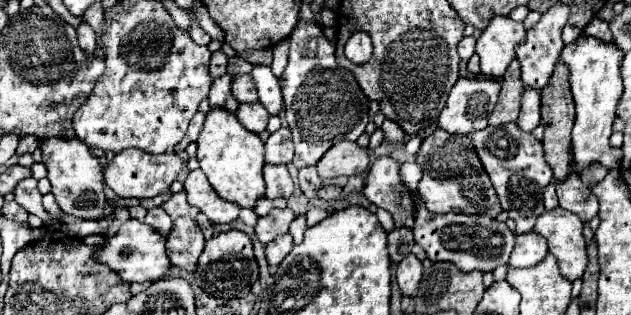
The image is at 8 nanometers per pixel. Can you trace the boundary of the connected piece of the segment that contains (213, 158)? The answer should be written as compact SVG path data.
M212 108L206 114L204 128L198 136L198 160L202 172L208 176L212 188L228 202L240 208L254 208L260 198L264 198L266 184L262 176L264 168L264 144L254 134L248 132L234 114L224 112L224 108Z

